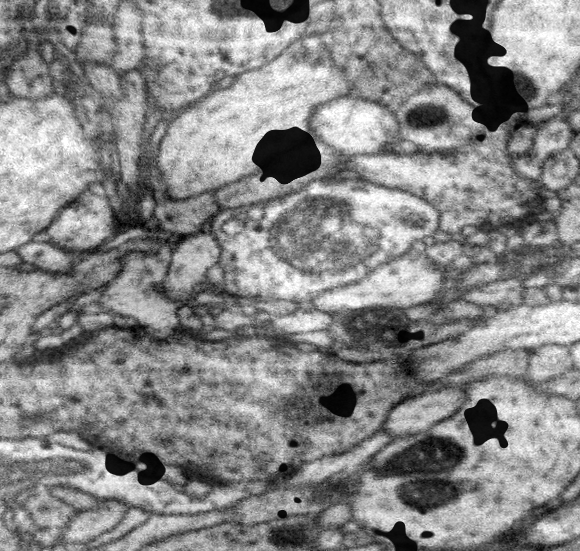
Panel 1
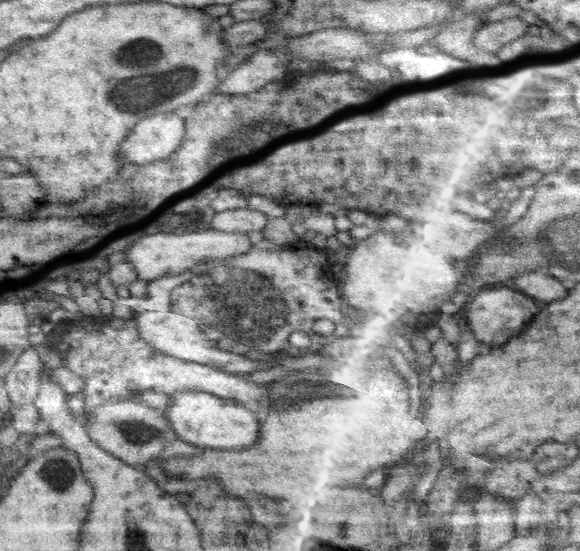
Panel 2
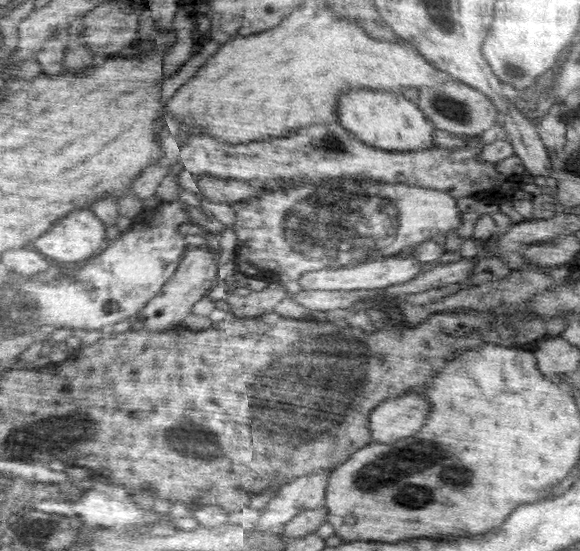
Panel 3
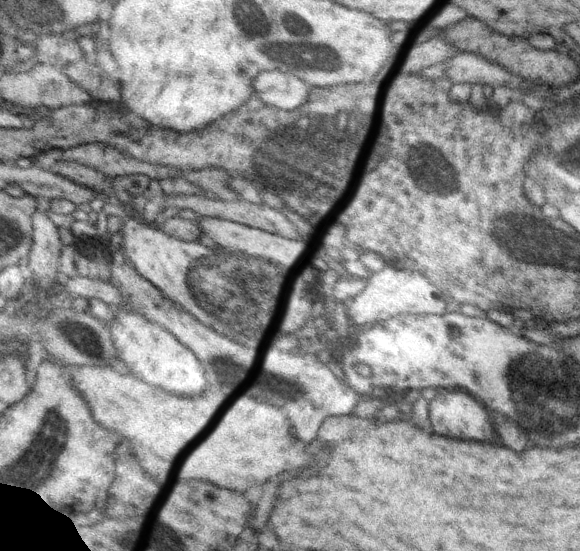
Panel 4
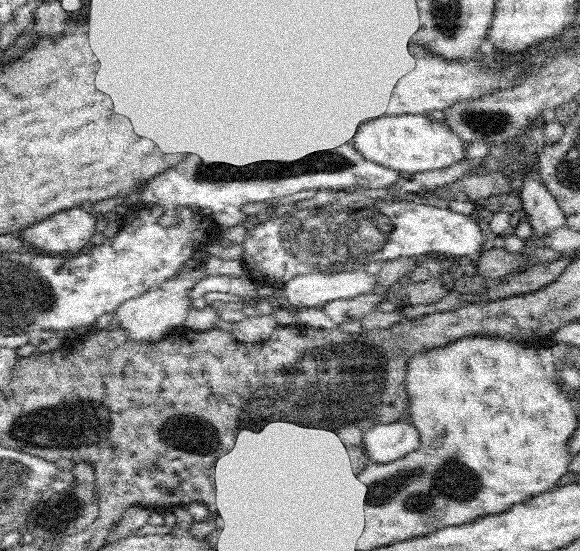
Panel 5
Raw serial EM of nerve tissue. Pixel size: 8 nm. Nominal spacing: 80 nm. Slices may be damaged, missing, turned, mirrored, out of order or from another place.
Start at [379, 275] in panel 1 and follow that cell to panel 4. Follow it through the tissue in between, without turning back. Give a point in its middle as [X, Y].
[242, 239]

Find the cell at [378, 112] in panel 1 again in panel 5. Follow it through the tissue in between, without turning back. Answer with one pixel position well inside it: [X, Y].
[410, 143]

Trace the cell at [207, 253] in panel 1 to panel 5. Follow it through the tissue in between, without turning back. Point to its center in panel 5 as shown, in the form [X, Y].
[152, 317]

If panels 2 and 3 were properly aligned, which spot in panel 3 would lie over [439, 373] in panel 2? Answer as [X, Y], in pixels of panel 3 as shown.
[133, 172]

